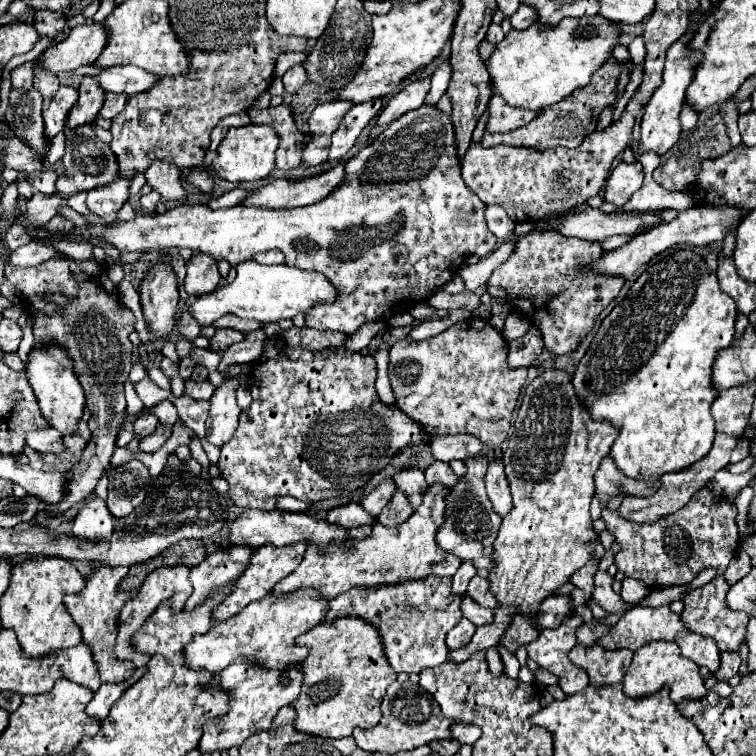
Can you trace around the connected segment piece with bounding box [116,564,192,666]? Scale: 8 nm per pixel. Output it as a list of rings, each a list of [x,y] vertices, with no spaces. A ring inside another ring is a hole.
[[[178,564],[178,566],[162,566],[162,568],[154,570],[152,574],[148,574],[148,578],[144,580],[140,592],[138,592],[132,600],[128,600],[128,604],[126,604],[126,606],[122,608],[122,612],[120,612],[118,640],[116,640],[116,656],[118,656],[120,660],[132,660],[132,662],[136,662],[136,666],[144,666],[144,664],[148,662],[148,656],[142,654],[142,652],[138,652],[138,650],[132,646],[130,638],[132,638],[134,632],[146,622],[146,618],[156,610],[156,606],[158,606],[164,598],[174,598],[174,600],[178,600],[178,608],[184,606],[186,598],[188,598],[190,592],[192,592],[192,584],[190,584],[188,574],[190,574],[190,568],[184,566],[184,564]]]

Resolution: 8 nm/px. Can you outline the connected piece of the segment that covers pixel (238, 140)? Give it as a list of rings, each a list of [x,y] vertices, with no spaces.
[[[248,124],[242,128],[232,128],[228,136],[218,146],[218,156],[212,164],[216,174],[230,182],[252,182],[268,178],[274,166],[274,152],[278,148],[278,134],[272,126],[256,126]]]

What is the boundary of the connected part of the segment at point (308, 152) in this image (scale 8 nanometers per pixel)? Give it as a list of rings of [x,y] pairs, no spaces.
[[[314,136],[306,146],[302,154],[302,164],[304,166],[316,166],[328,160],[328,150],[330,150],[330,138],[328,136]]]

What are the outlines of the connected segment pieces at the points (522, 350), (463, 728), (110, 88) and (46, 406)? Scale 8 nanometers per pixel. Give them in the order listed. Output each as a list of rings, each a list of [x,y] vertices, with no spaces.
[[[532,326],[524,336],[512,340],[508,344],[510,352],[508,352],[508,364],[510,368],[530,368],[532,362],[542,354],[544,342],[542,342],[542,334],[538,332],[536,326]]]
[[[456,722],[451,727],[452,738],[458,740],[460,744],[474,744],[480,738],[480,728],[474,724],[462,724]]]
[[[112,66],[96,76],[106,92],[122,92],[128,96],[152,90],[162,76],[136,66]]]
[[[46,344],[46,346],[34,346],[28,354],[26,364],[26,376],[34,390],[34,396],[40,404],[40,410],[46,418],[46,422],[52,428],[58,428],[62,434],[70,434],[76,430],[76,424],[82,416],[82,410],[86,406],[86,398],[82,392],[82,386],[74,374],[72,358],[58,346],[58,344]]]

